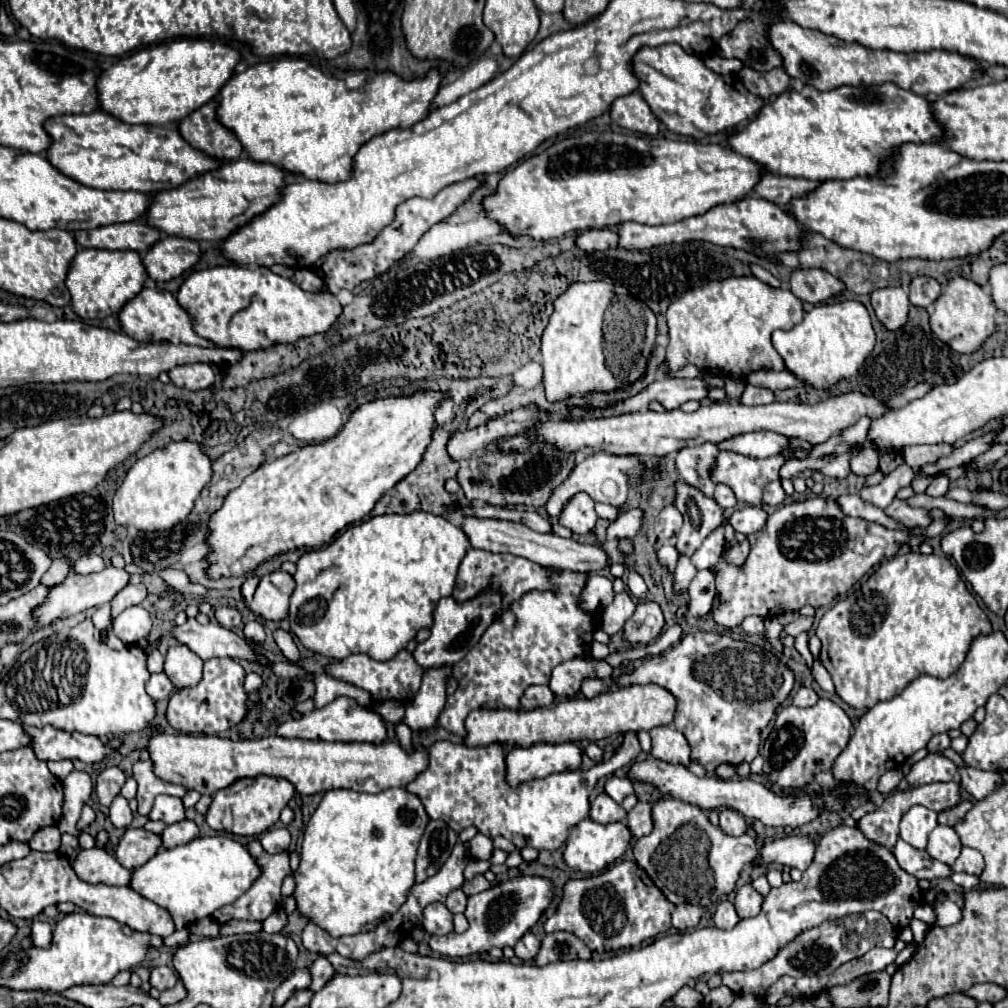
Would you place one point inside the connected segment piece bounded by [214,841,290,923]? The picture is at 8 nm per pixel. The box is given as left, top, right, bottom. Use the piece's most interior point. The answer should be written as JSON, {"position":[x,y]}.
{"position":[263,898]}

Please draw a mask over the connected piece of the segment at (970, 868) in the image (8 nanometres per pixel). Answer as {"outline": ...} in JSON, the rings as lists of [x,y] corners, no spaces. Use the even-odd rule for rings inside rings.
{"outline":[[[964,847],[960,857],[956,859],[956,863],[952,865],[952,869],[964,871],[964,873],[970,873],[970,875],[980,875],[984,871],[984,857],[982,857],[980,851]]]}

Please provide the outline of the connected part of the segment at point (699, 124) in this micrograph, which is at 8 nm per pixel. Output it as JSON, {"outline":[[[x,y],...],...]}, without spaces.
{"outline":[[[678,43],[660,47],[642,47],[634,57],[634,75],[640,79],[640,93],[654,111],[654,115],[672,131],[692,139],[716,135],[726,129],[750,121],[762,109],[760,97],[752,95],[738,75],[720,75],[706,67],[706,63],[686,53]]]}

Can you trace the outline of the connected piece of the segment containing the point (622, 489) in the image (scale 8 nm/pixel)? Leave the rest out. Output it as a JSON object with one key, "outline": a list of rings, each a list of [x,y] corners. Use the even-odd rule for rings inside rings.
{"outline":[[[596,453],[590,457],[584,457],[576,463],[576,467],[572,469],[572,473],[568,475],[566,483],[562,483],[560,487],[556,487],[548,499],[548,503],[544,505],[546,513],[550,515],[552,521],[558,521],[562,509],[566,507],[566,503],[580,491],[588,493],[590,497],[596,497],[596,501],[600,503],[608,503],[614,507],[620,507],[626,501],[626,493],[628,493],[628,479],[634,475],[638,477],[642,473],[642,465],[638,461],[638,457],[622,457],[622,455],[610,455],[610,453]]]}

